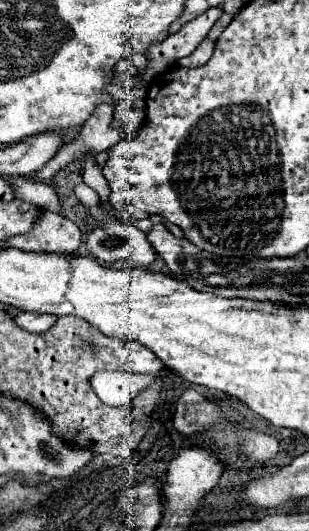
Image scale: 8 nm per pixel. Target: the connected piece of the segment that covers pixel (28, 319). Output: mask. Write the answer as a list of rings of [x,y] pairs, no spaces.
[[[20,312],[16,316],[16,324],[28,332],[46,332],[54,326],[58,316],[52,314],[34,314],[34,312]]]

